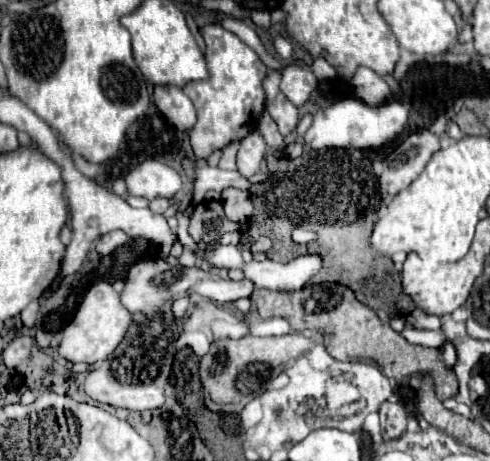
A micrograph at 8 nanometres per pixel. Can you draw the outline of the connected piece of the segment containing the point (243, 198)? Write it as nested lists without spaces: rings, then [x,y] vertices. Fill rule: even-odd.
[[[227,188],[221,192],[221,200],[223,200],[223,208],[225,208],[225,214],[229,216],[229,220],[245,222],[250,219],[253,204],[251,204],[249,192],[243,192],[237,188]]]

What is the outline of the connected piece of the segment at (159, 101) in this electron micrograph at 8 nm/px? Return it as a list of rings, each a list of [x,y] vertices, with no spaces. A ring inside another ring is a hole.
[[[155,86],[155,106],[165,114],[165,118],[181,132],[191,130],[197,122],[197,112],[193,102],[177,86]]]

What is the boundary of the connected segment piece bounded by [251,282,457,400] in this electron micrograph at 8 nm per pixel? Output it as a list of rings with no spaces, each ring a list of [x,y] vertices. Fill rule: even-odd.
[[[325,282],[289,294],[257,288],[251,300],[257,304],[261,318],[283,316],[297,332],[313,330],[313,328],[321,330],[325,334],[327,352],[337,360],[371,360],[381,368],[381,372],[387,378],[395,378],[395,380],[405,378],[401,374],[415,374],[415,372],[431,374],[439,400],[453,398],[457,394],[457,378],[453,370],[445,368],[445,364],[441,362],[439,350],[409,344],[401,334],[391,330],[391,326],[383,324],[369,306],[359,302],[349,288],[341,284]]]

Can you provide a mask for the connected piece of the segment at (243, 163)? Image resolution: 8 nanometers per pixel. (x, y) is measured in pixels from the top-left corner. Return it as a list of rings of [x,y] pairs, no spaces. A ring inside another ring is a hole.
[[[257,130],[249,132],[249,136],[241,140],[241,148],[237,152],[237,170],[245,178],[251,178],[259,170],[261,160],[265,158],[265,150],[267,150],[265,138]]]

